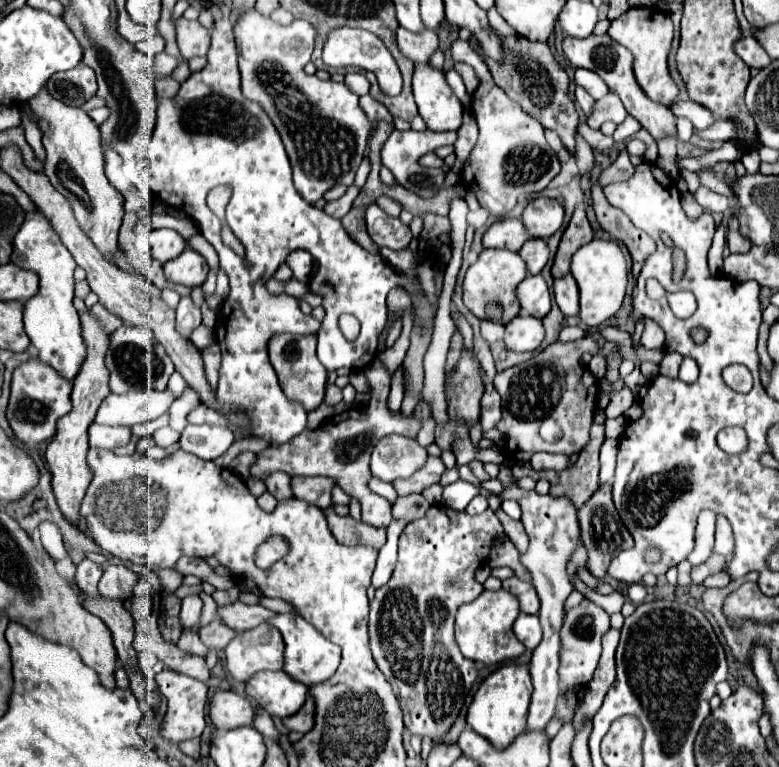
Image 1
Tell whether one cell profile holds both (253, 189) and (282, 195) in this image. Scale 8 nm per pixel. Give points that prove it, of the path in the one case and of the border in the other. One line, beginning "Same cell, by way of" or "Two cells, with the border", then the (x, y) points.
Same cell, by way of (269, 188)

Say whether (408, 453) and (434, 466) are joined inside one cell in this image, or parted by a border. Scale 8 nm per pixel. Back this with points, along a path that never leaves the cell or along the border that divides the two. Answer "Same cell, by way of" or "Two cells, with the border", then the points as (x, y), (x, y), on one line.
Two cells, with the border (392, 483), (395, 480), (412, 476), (423, 466), (428, 456)

